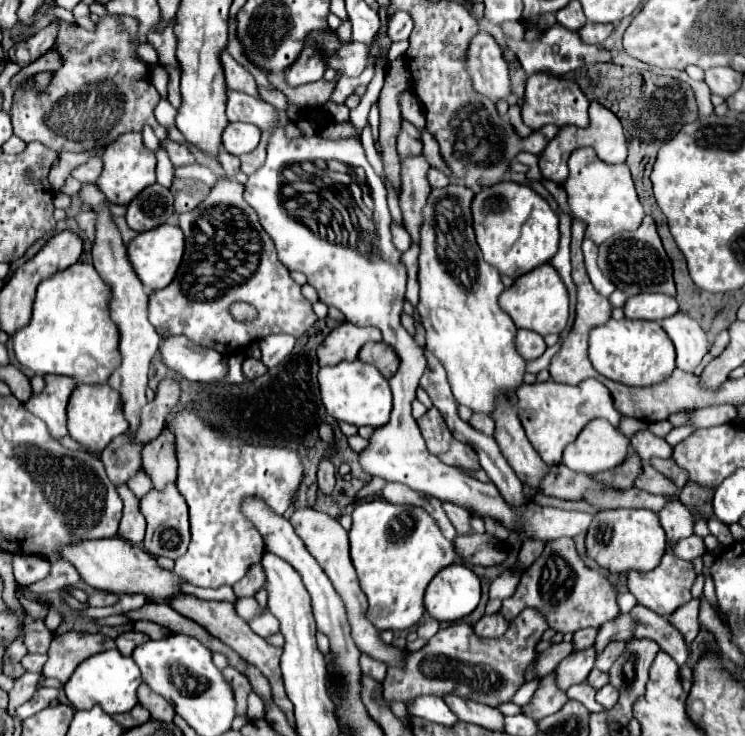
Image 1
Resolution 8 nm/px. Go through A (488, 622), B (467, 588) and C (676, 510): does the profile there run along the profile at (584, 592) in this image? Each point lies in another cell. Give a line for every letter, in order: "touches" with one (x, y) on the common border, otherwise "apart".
A: touches (503, 618)
B: apart
C: apart

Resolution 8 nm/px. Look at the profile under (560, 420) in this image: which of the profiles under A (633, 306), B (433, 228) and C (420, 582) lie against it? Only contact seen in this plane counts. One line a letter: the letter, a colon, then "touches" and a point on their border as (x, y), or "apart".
A: apart
B: touches (517, 389)
C: apart

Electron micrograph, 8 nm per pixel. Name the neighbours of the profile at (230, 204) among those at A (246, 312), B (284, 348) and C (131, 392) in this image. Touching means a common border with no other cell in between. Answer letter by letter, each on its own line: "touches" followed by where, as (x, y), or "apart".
A: touches (246, 303)
B: touches (278, 333)
C: touches (150, 320)

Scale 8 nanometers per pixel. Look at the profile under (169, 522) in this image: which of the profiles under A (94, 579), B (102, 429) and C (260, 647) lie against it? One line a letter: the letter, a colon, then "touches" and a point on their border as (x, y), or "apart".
A: touches (147, 551)
B: apart
C: apart

